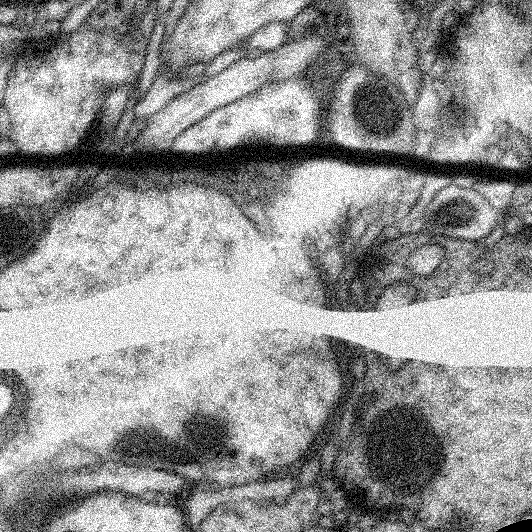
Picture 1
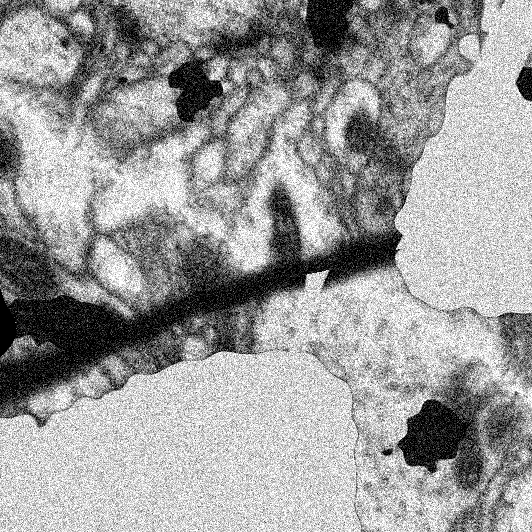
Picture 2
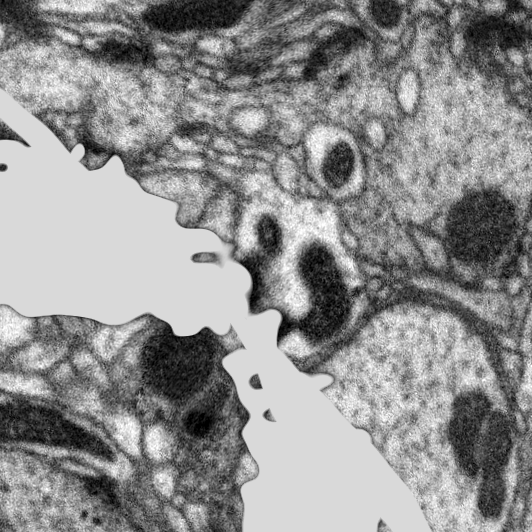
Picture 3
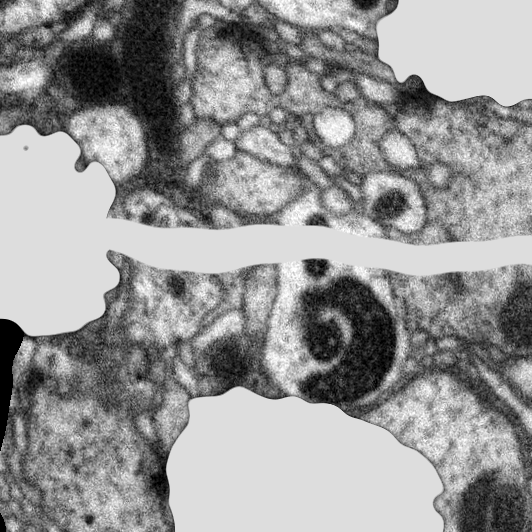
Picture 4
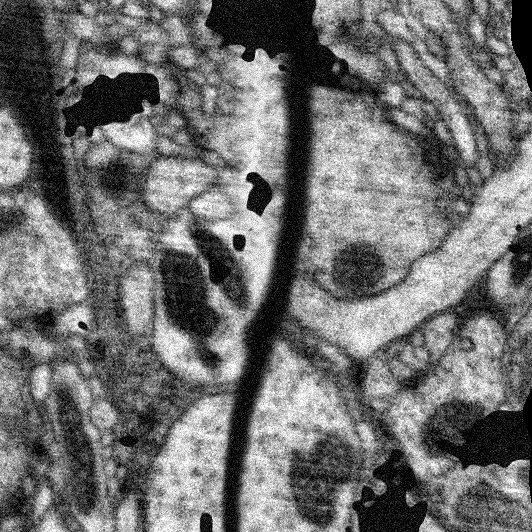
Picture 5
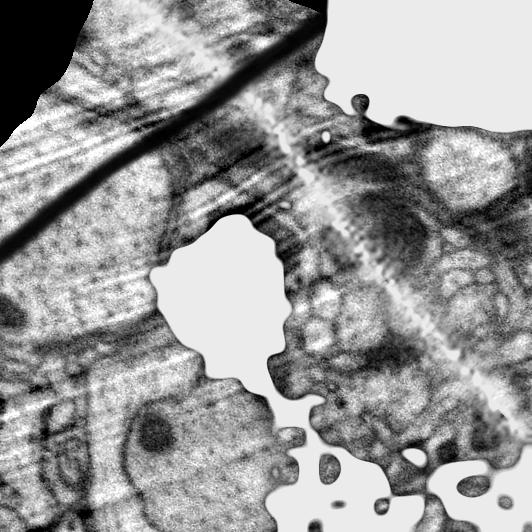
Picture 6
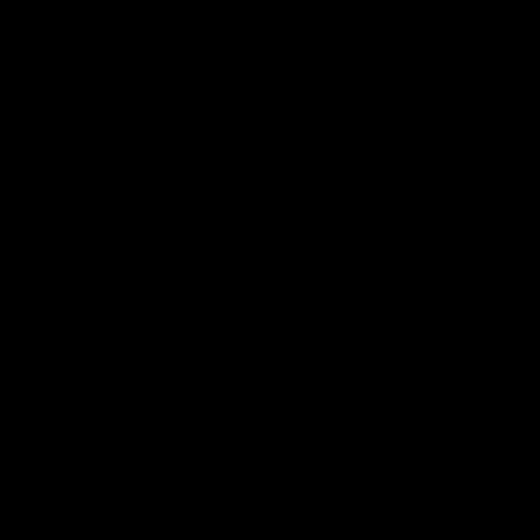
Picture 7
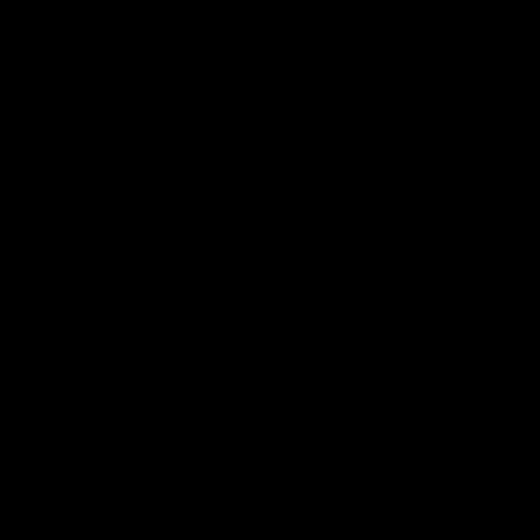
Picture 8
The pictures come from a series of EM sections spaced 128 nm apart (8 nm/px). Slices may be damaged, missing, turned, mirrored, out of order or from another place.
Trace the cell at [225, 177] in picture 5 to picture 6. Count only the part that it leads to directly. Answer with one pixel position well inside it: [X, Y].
[318, 337]

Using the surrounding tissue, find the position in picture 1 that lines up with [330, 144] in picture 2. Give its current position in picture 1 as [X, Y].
[421, 194]

